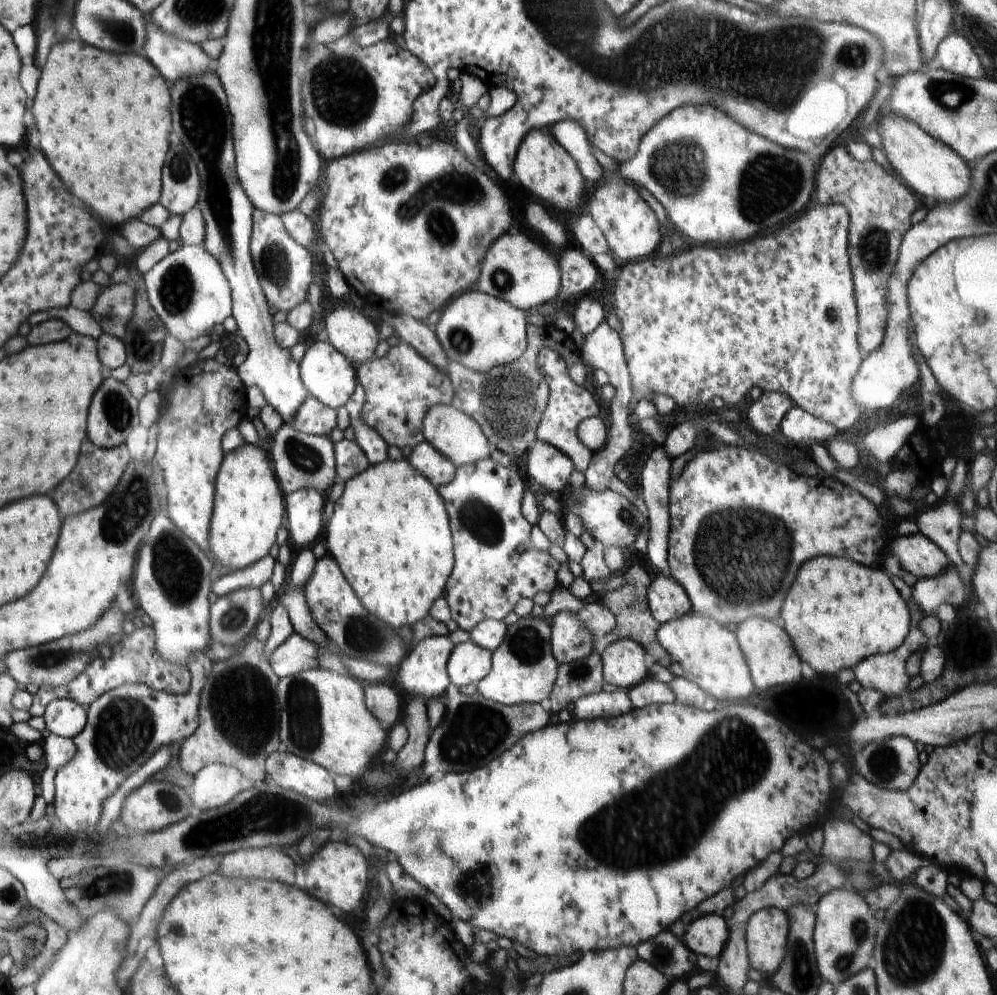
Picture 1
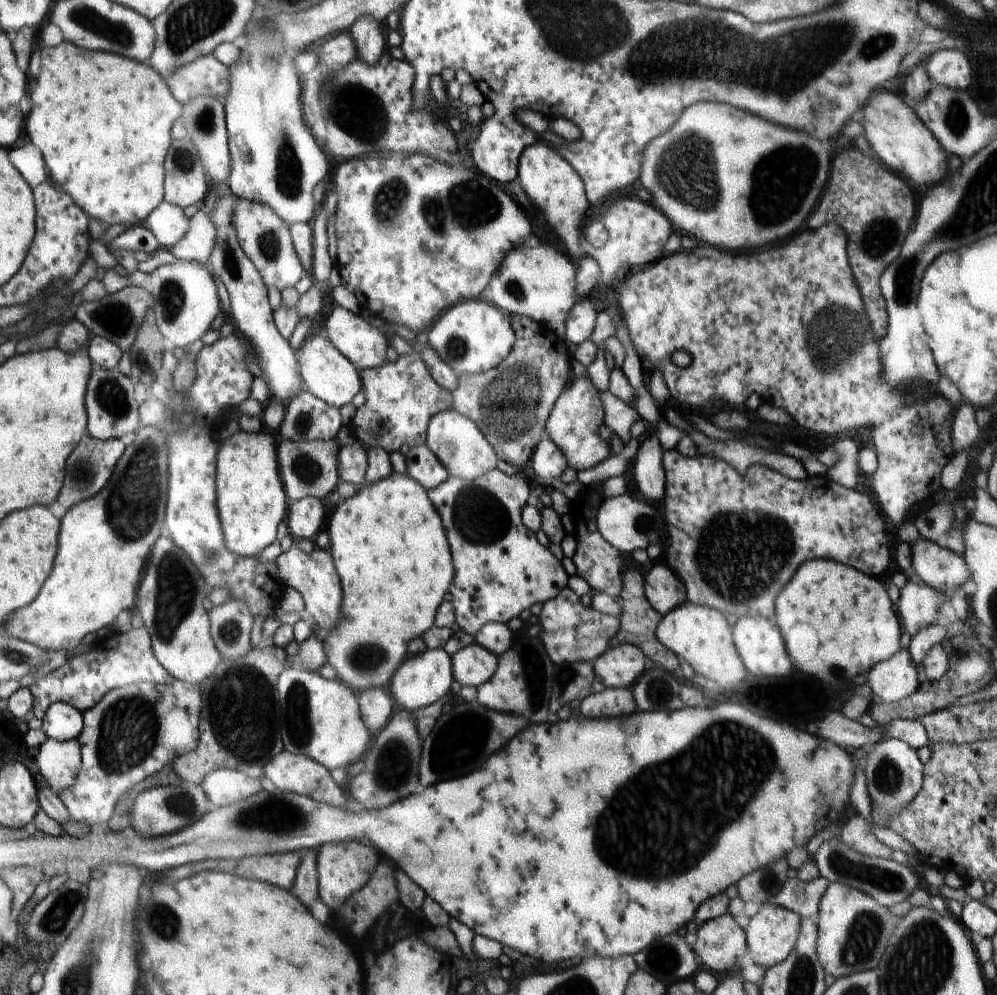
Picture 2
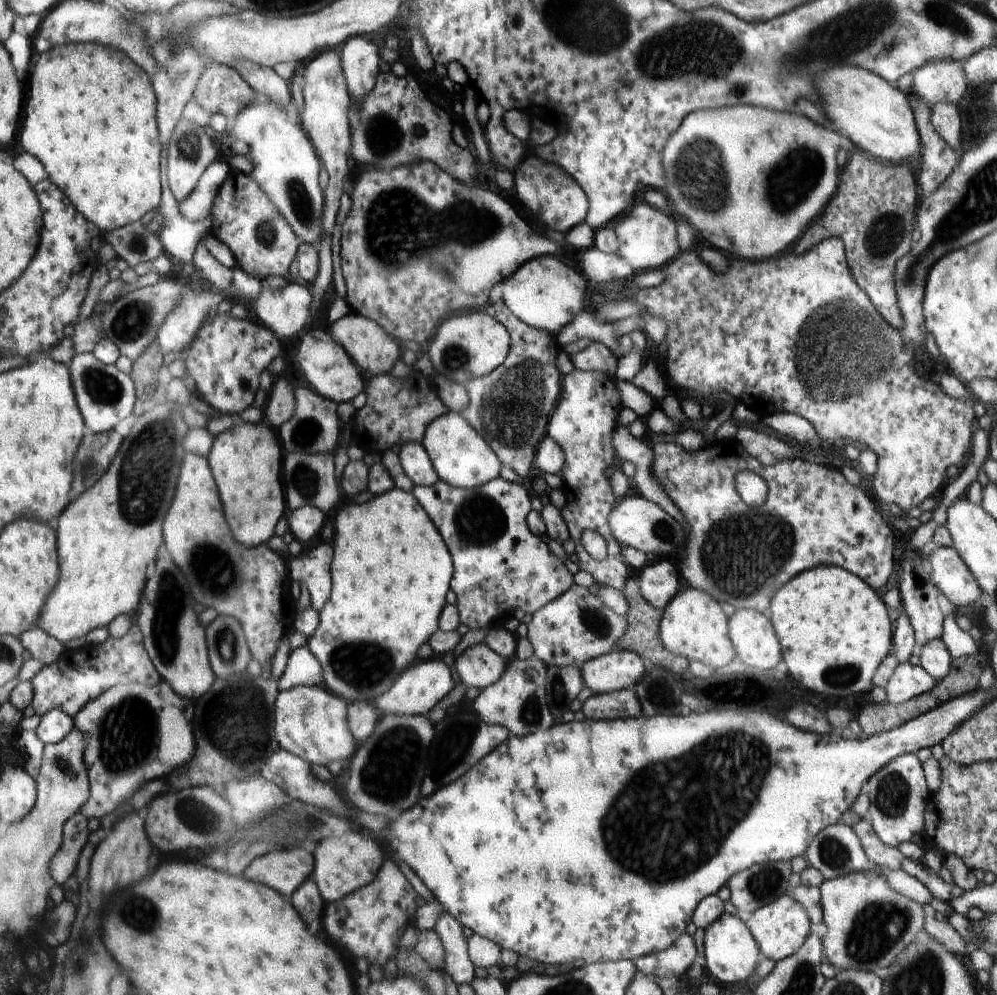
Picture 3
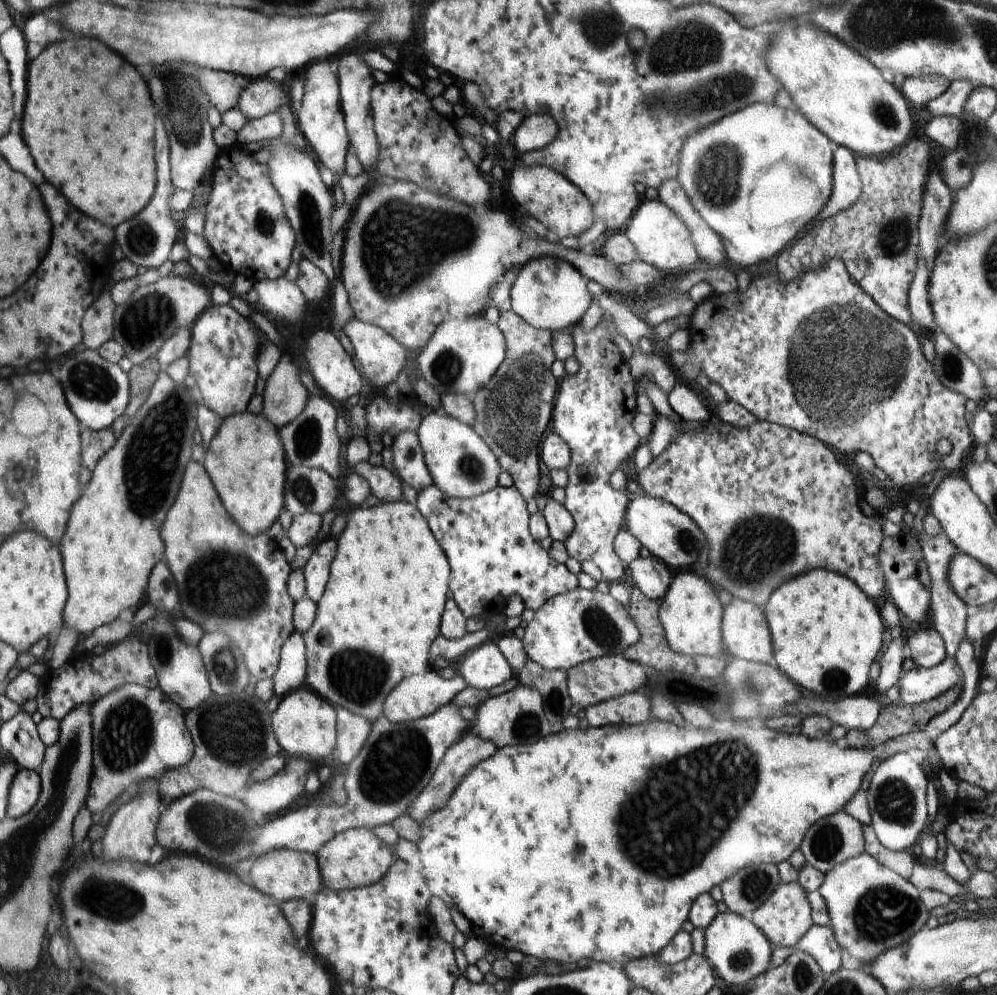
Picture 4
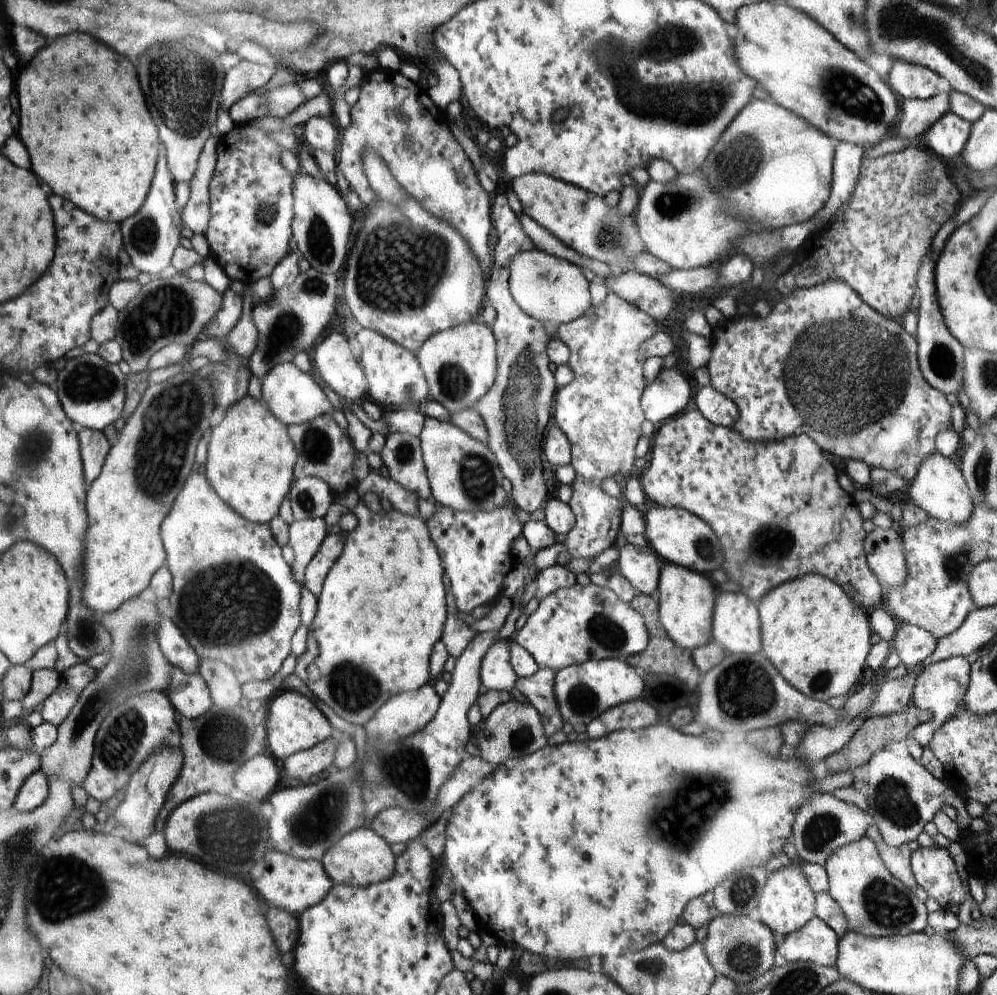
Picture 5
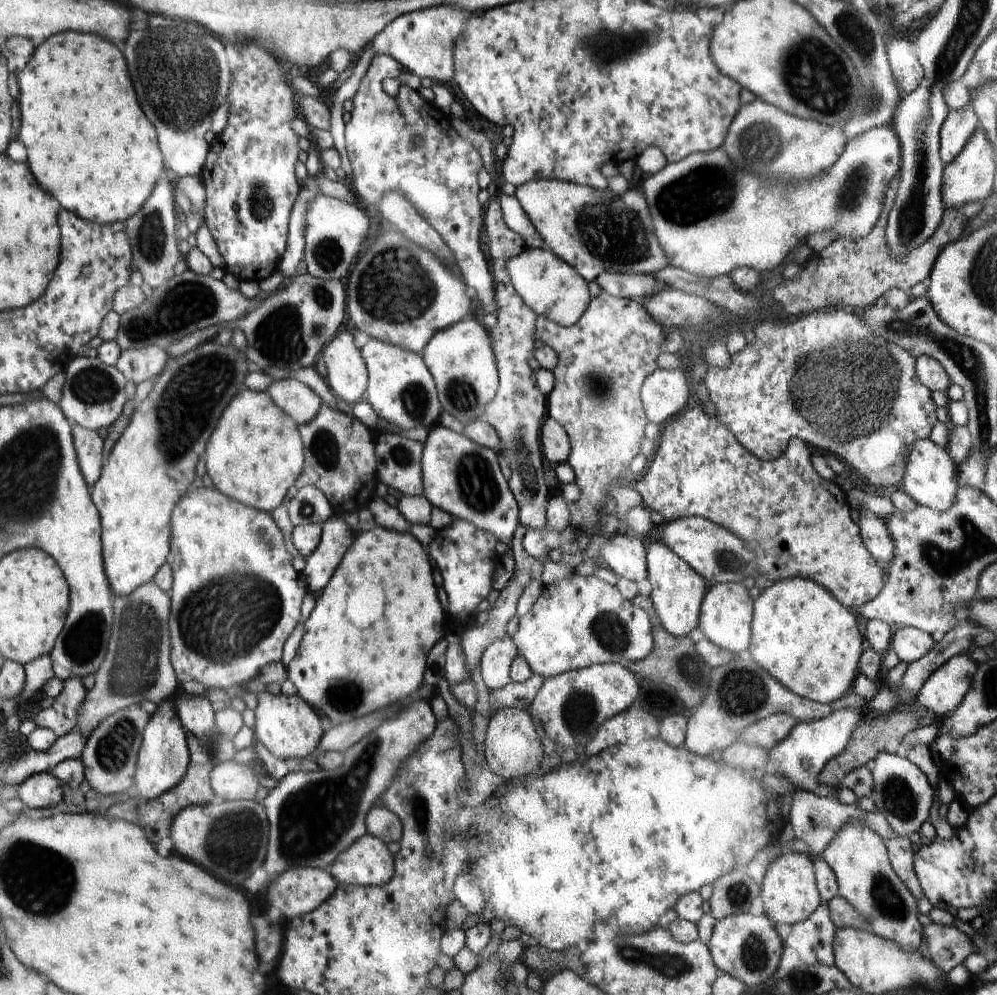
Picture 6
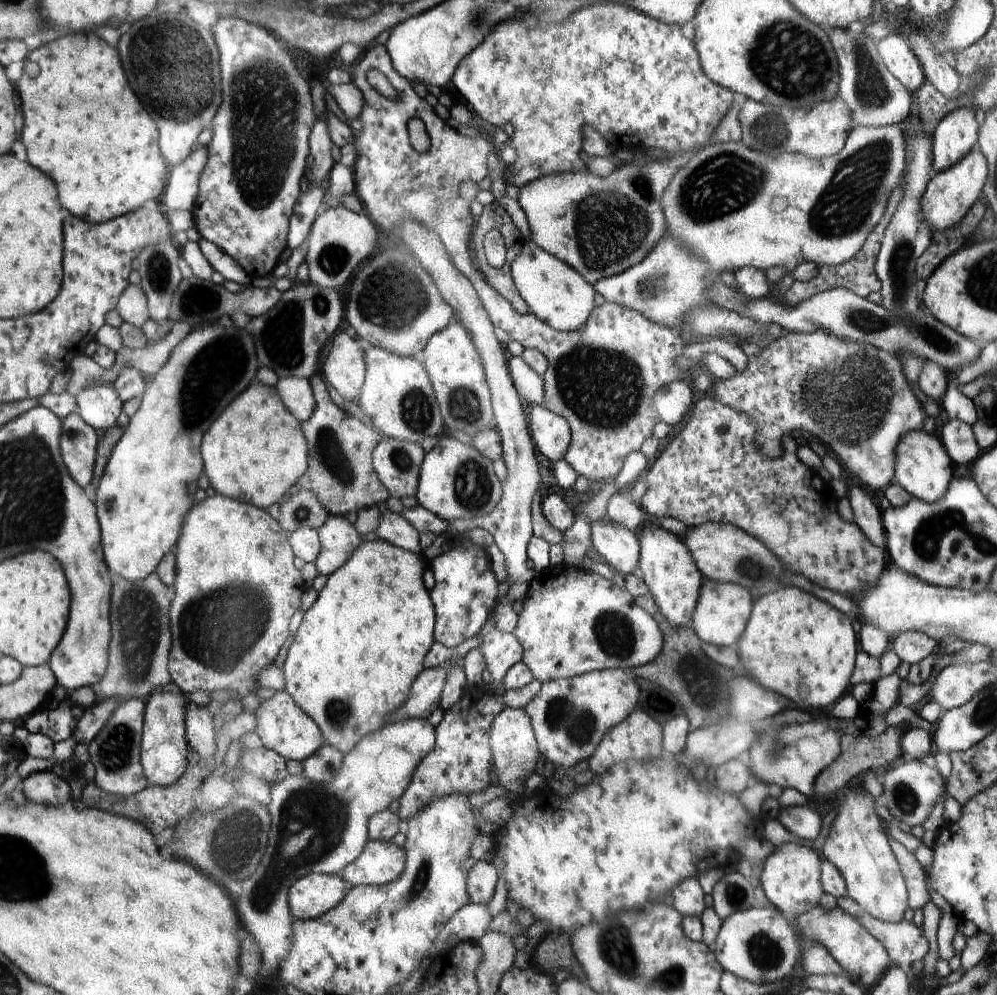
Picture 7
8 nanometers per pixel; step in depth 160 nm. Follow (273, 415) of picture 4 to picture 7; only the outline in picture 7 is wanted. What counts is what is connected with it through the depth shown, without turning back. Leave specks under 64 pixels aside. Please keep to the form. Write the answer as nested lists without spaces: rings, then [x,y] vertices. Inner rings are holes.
[[[279,377],[277,391],[285,406],[302,422],[308,420],[315,409],[315,396],[309,379]]]

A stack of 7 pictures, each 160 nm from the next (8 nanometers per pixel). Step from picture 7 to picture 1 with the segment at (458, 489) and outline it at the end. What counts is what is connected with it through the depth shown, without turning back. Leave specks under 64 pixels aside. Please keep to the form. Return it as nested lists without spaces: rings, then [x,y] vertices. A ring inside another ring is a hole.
[[[436,405],[426,413],[424,420],[425,441],[440,451],[457,467],[474,464],[490,458],[486,435],[478,423],[464,411],[450,405]]]

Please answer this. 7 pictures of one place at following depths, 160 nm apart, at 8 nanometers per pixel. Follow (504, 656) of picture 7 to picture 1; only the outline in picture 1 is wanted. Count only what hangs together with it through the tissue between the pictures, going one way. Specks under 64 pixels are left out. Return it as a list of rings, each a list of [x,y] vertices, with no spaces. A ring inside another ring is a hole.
[[[472,641],[456,645],[447,662],[447,671],[452,684],[462,688],[465,684],[476,685],[490,672],[490,650],[482,648]]]

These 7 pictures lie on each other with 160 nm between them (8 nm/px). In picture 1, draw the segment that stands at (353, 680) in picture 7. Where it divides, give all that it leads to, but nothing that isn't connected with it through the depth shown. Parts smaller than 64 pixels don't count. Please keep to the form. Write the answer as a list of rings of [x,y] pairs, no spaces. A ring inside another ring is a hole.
[[[388,458],[380,464],[370,465],[344,485],[343,494],[335,502],[328,528],[324,531],[327,554],[338,558],[338,566],[346,570],[350,586],[358,590],[358,598],[366,602],[366,608],[370,608],[372,614],[378,614],[378,618],[390,624],[395,631],[404,624],[412,626],[429,614],[434,601],[444,592],[454,566],[452,536],[440,495],[408,458],[402,461]]]

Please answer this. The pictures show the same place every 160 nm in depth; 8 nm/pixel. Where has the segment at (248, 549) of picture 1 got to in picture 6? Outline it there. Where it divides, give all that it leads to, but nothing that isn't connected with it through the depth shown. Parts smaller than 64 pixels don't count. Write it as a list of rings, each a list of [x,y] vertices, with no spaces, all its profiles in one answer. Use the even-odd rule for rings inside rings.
[[[246,386],[237,392],[217,428],[208,439],[206,449],[207,482],[228,498],[256,510],[270,513],[284,500],[288,488],[297,482],[305,463],[304,445],[297,422],[270,398],[266,391],[252,391]]]

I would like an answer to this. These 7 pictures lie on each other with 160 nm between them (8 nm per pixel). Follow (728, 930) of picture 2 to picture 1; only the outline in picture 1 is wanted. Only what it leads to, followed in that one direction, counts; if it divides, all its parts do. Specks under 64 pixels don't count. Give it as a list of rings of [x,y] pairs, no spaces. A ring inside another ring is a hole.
[[[707,914],[694,917],[685,927],[683,940],[694,953],[716,958],[724,953],[724,944],[728,940],[728,926],[723,915]]]

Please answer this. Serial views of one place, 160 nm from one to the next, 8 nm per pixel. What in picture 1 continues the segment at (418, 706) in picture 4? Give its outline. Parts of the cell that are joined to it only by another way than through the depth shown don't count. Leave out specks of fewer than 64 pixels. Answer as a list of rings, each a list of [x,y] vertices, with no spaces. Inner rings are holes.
[[[431,636],[411,645],[404,663],[396,670],[395,685],[404,690],[410,698],[420,697],[424,700],[436,699],[446,692],[451,680],[447,671],[447,662],[454,644],[448,637]]]

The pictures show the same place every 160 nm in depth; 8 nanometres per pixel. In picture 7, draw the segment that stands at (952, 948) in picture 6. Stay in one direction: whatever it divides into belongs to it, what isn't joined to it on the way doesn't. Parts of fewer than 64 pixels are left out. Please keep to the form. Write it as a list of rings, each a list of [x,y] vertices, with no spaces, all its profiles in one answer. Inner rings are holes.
[[[840,897],[838,907],[854,915],[874,938],[884,944],[891,962],[902,970],[907,972],[914,962],[920,962],[928,954],[928,941],[922,927],[903,920],[900,924],[885,923],[864,912],[849,897]]]

